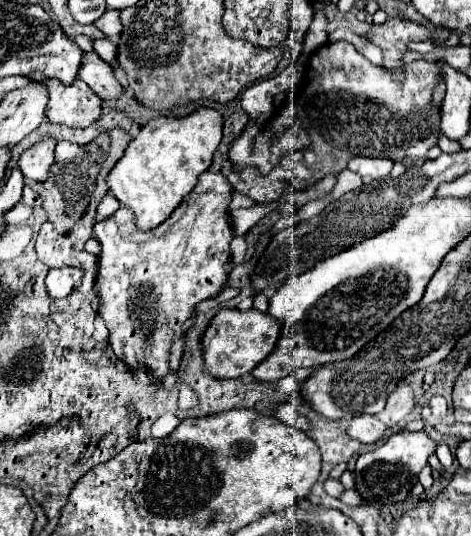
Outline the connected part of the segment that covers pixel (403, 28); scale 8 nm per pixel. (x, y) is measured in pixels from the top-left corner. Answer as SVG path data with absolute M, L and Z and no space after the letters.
M395 17L395 19L387 19L383 25L371 25L367 39L383 49L385 67L397 69L403 65L401 59L407 53L407 43L429 41L429 35L431 31L427 27Z

